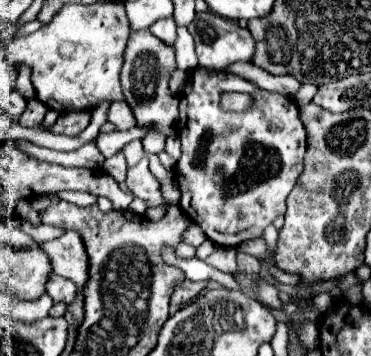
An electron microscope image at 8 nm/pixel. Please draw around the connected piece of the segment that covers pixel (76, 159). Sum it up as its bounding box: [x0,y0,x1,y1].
[16,140,104,170]

